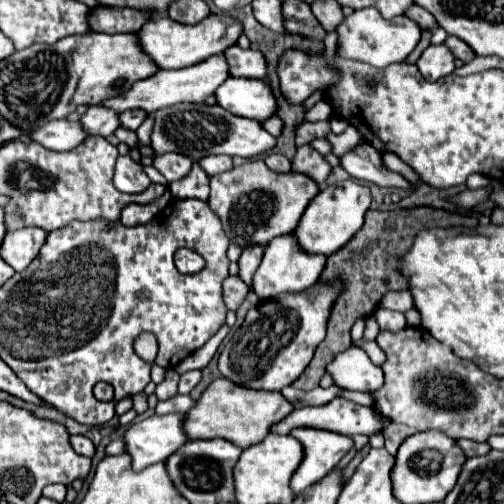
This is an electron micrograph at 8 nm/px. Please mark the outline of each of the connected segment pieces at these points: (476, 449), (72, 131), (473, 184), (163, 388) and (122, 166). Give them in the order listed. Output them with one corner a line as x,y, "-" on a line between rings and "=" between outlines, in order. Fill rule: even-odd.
458,439
456,445
466,453
466,457
472,457
472,455
484,455
490,445
488,443
478,443
478,441
470,441
470,439
=
50,121
44,125
44,129
38,129
32,133
32,139
38,141
40,145
56,151
68,151
78,147
82,141
86,141
90,135
82,127
80,121
=
475,173
467,178
466,186
470,190
476,190
479,188
487,187
490,183
490,178
485,175
=
168,369
166,371
166,379
156,387
156,395
158,399
170,399
178,393
178,381
180,381
180,375
174,371
174,369
=
130,155
118,157
114,171
114,187
122,193
140,193
150,185
150,177
144,173
144,167
136,163

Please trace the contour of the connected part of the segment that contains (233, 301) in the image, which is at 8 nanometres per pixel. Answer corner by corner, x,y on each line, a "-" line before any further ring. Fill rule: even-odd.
230,275
222,285
224,285
224,303
226,303
226,307
236,311
238,305
242,303
242,299
246,297
246,293
250,291
250,287
238,275

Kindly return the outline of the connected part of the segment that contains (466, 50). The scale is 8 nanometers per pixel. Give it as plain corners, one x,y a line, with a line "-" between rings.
448,35
448,37
446,37
446,41
444,41
444,45
454,53
454,57
462,59
464,63
466,63
466,61
470,61
470,59
474,57
474,51
472,51
472,49
462,41
462,39
456,39
456,37

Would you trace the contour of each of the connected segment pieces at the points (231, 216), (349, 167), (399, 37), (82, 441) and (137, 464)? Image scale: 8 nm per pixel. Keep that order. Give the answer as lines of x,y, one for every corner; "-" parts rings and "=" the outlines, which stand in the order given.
256,159
210,177
208,205
220,217
230,241
238,243
240,247
246,247
248,243
266,245
272,241
272,237
288,235
296,229
304,209
308,207
310,199
318,195
318,191
318,183
310,177
296,171
274,173
264,165
262,159
=
360,143
350,153
342,155
342,167
352,177
380,185
380,187
394,187
394,189
402,189
402,191
408,191
414,187
400,173
394,173
388,167
384,167
382,153
378,149
374,149
370,143
=
376,7
358,9
336,27
338,33
338,55
344,59
354,59
368,63
372,67
384,69
392,63
404,61
412,49
418,45
418,25
408,17
396,17
392,21
384,19
=
72,435
70,441
72,441
72,447
74,447
80,455
92,457
94,451
96,451
96,449
94,449
94,443
92,443
88,437
84,437
84,435
=
182,413
152,415
140,423
134,423
124,433
126,453
132,457
132,469
142,471
148,465
166,461
176,449
186,443
182,431

